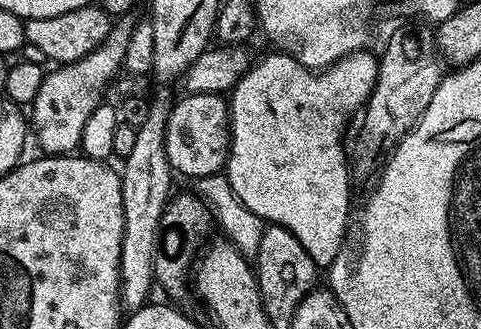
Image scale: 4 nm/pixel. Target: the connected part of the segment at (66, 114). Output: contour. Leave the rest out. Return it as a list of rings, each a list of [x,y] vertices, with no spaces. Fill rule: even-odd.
[[[128,17],[121,18],[106,41],[102,41],[98,49],[86,53],[86,57],[77,63],[57,66],[52,69],[56,71],[49,70],[45,74],[42,86],[30,105],[30,123],[44,155],[70,155],[81,146],[86,121],[105,98],[104,86],[115,77],[116,70],[119,72],[123,68],[126,45],[134,26],[133,20],[130,20]]]

